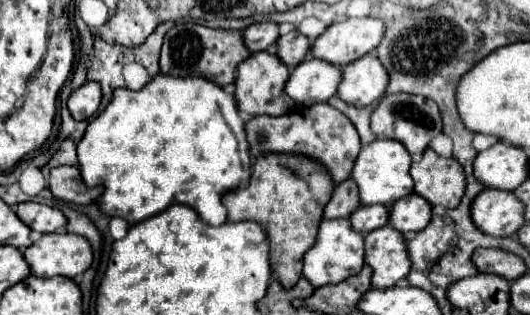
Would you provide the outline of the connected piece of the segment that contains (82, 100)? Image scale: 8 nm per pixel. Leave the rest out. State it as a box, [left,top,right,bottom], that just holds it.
[68,81,102,121]

